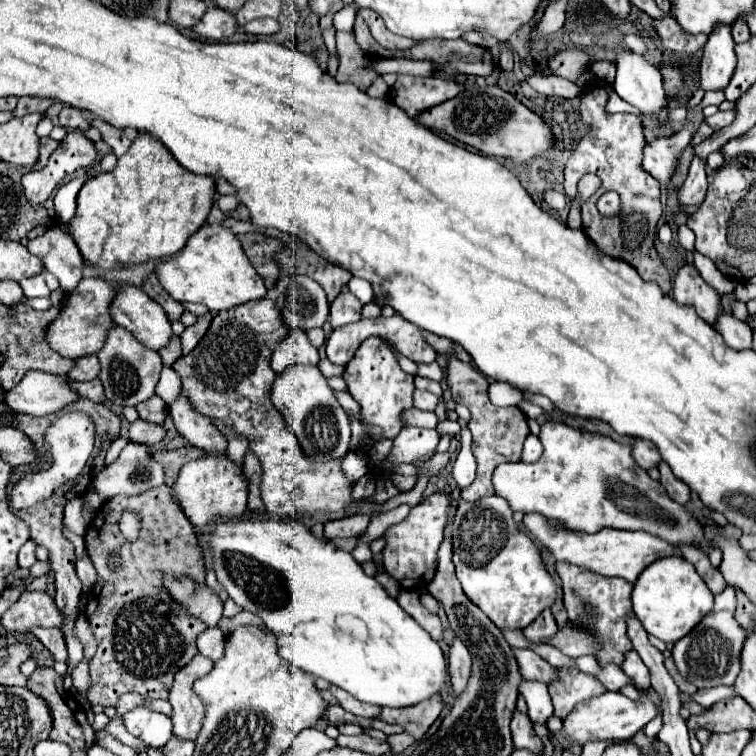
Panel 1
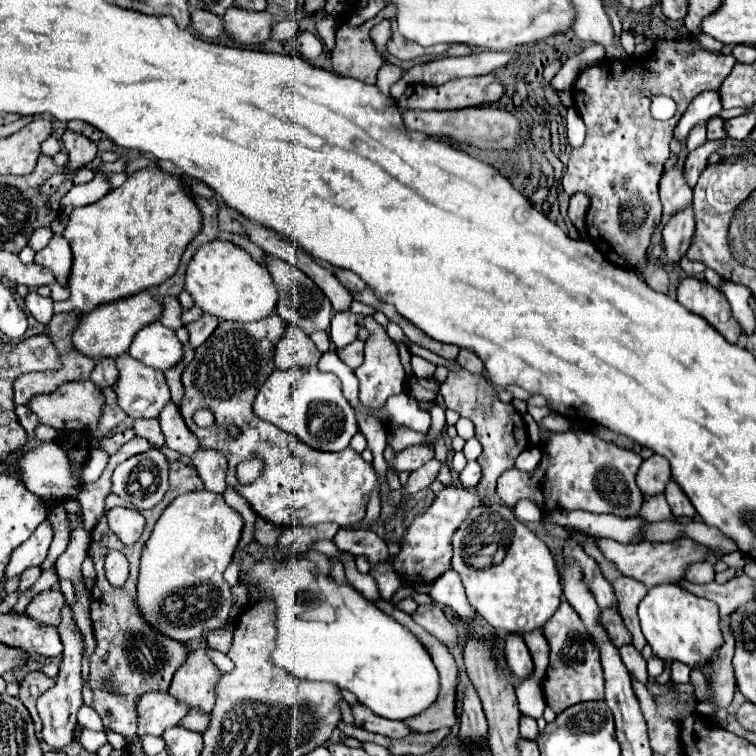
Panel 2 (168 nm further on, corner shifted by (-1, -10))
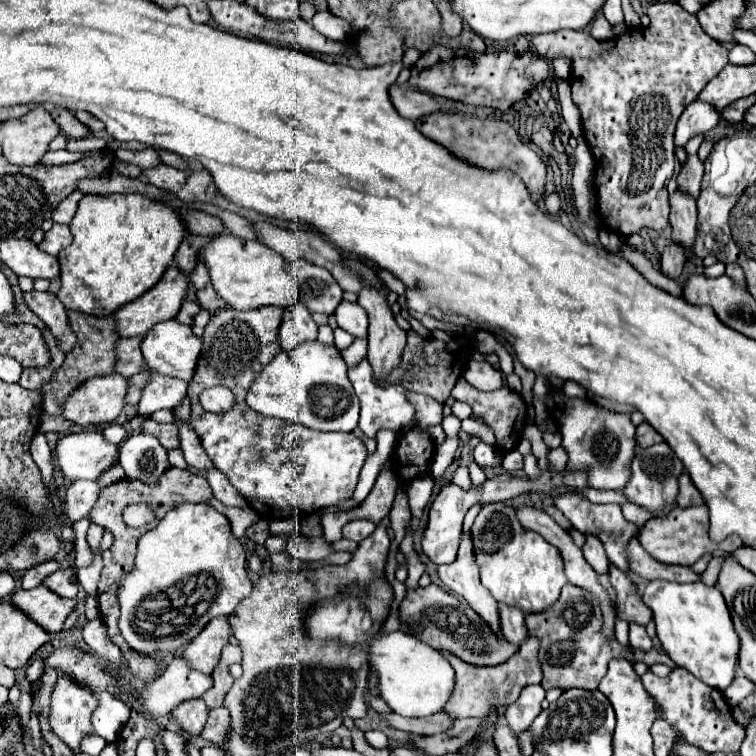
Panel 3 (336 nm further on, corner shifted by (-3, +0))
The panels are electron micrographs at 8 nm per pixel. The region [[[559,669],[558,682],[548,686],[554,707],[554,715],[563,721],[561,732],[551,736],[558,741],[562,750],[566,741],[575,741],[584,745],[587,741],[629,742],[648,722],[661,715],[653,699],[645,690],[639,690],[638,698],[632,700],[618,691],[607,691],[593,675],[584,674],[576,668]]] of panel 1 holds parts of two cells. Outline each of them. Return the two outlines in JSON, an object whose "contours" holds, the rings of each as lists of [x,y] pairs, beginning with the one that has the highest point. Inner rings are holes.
{"contours":[[[[576,668],[558,669],[560,679],[548,686],[548,691],[554,707],[554,715],[561,721],[572,714],[573,709],[579,704],[608,692],[593,675],[584,674]]],[[[639,690],[638,698],[635,700],[624,696],[621,692],[608,691],[575,707],[572,714],[564,718],[561,732],[551,736],[558,741],[558,746],[562,750],[566,749],[566,741],[575,741],[581,745],[587,741],[629,742],[635,733],[660,715],[661,708],[656,706],[645,690]]]]}

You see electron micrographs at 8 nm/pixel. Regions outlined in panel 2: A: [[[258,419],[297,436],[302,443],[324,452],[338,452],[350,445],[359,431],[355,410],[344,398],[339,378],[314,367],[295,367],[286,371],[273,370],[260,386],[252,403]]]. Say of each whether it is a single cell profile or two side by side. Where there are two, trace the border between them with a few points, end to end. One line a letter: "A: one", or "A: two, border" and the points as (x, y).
A: one

